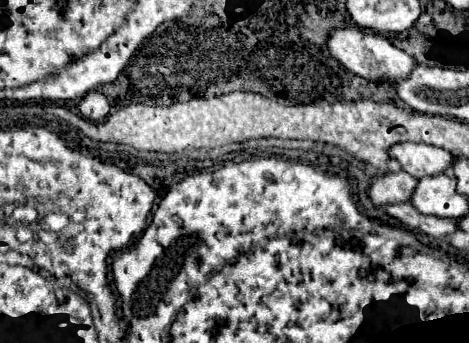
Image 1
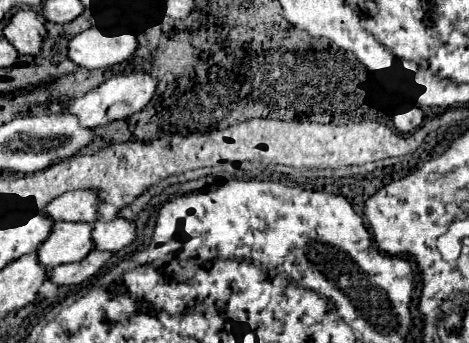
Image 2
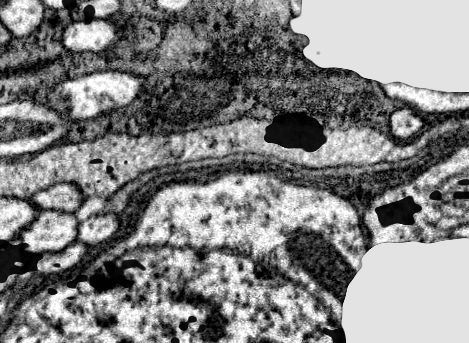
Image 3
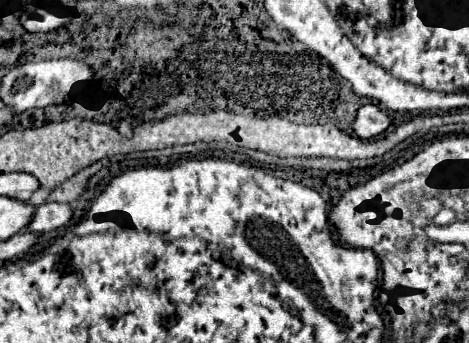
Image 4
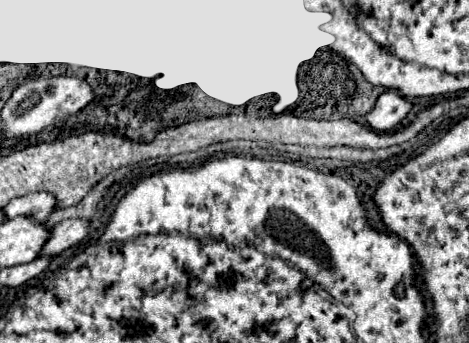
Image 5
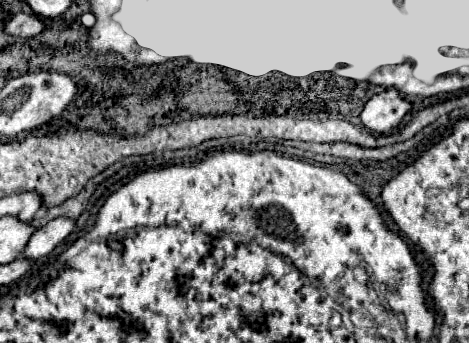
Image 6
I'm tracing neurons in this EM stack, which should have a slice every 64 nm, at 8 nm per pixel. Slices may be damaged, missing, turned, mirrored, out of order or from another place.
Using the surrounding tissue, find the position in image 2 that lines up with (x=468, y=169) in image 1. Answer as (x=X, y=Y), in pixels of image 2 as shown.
(x=43, y=215)

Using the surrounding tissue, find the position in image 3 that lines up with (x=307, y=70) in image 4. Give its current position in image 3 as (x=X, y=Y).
(x=339, y=77)

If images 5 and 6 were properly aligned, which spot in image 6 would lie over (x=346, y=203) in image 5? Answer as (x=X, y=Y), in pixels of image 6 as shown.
(x=343, y=202)

